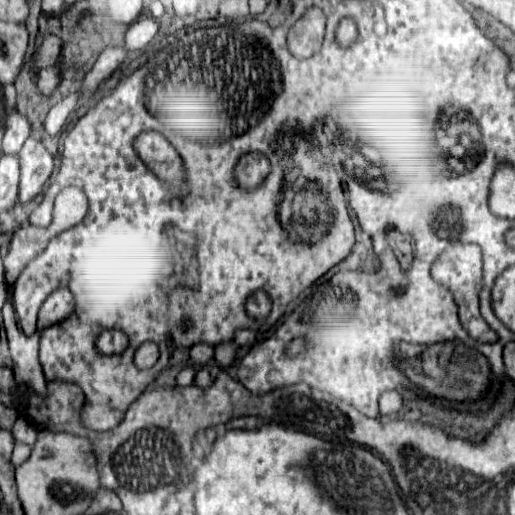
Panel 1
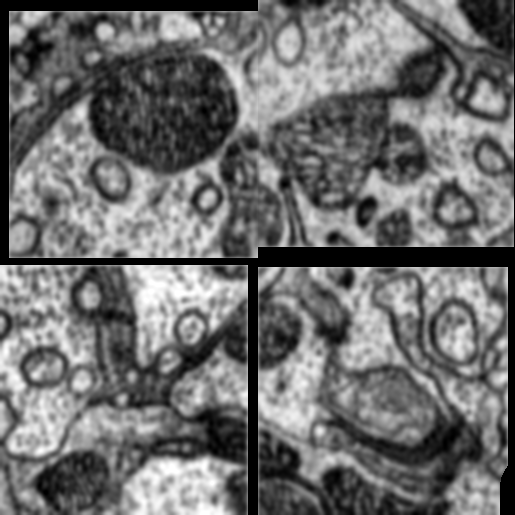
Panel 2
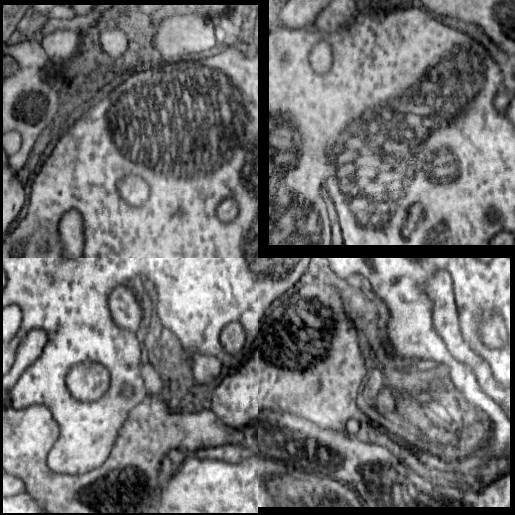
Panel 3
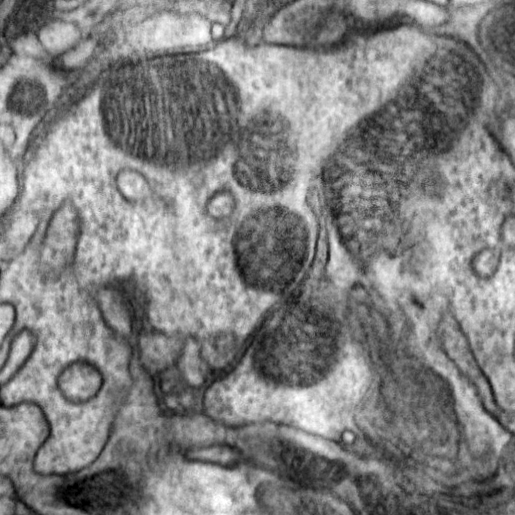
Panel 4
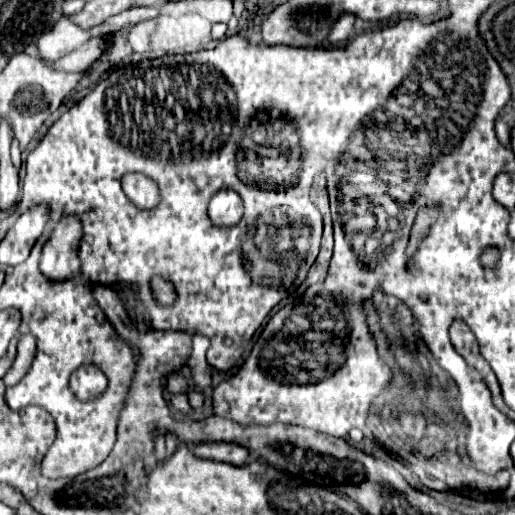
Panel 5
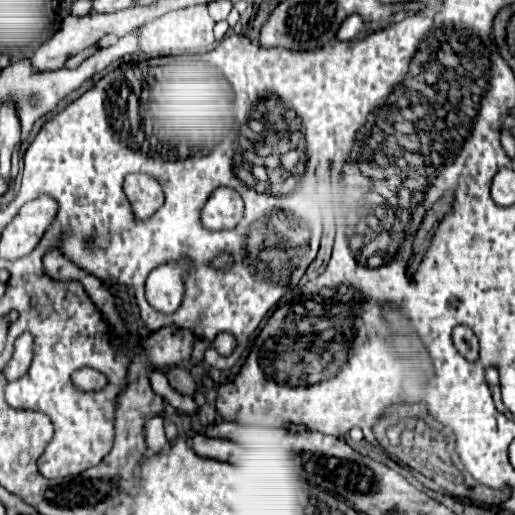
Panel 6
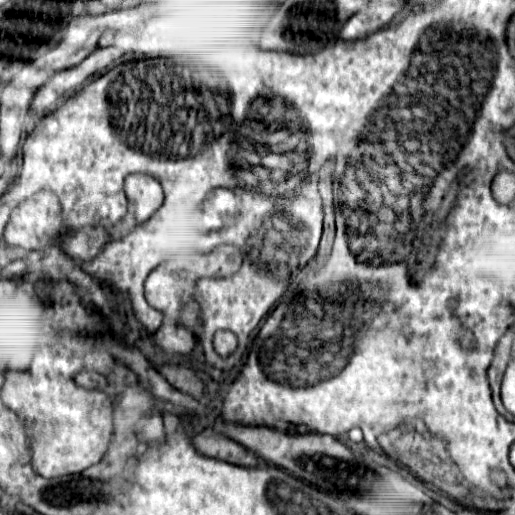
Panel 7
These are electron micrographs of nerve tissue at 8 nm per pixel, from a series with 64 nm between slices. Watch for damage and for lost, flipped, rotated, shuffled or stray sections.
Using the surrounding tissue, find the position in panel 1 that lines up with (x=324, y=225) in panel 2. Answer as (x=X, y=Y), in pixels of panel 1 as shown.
(x=382, y=216)

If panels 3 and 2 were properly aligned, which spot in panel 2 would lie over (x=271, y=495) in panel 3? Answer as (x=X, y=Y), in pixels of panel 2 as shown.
(x=232, y=496)

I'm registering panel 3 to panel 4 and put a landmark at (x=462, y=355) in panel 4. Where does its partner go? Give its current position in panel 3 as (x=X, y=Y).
(x=463, y=341)

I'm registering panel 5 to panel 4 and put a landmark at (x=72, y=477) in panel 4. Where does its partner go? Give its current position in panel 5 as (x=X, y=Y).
(x=81, y=480)

